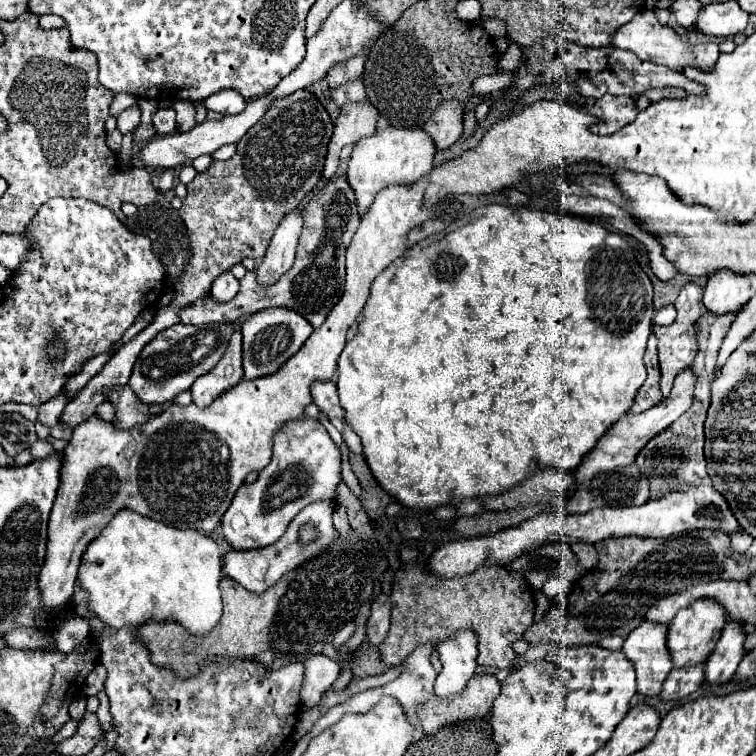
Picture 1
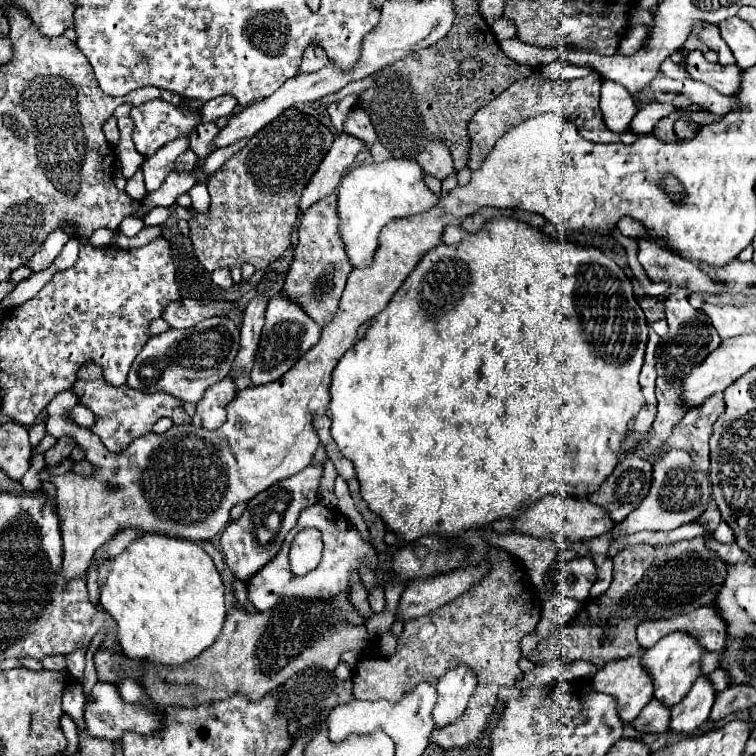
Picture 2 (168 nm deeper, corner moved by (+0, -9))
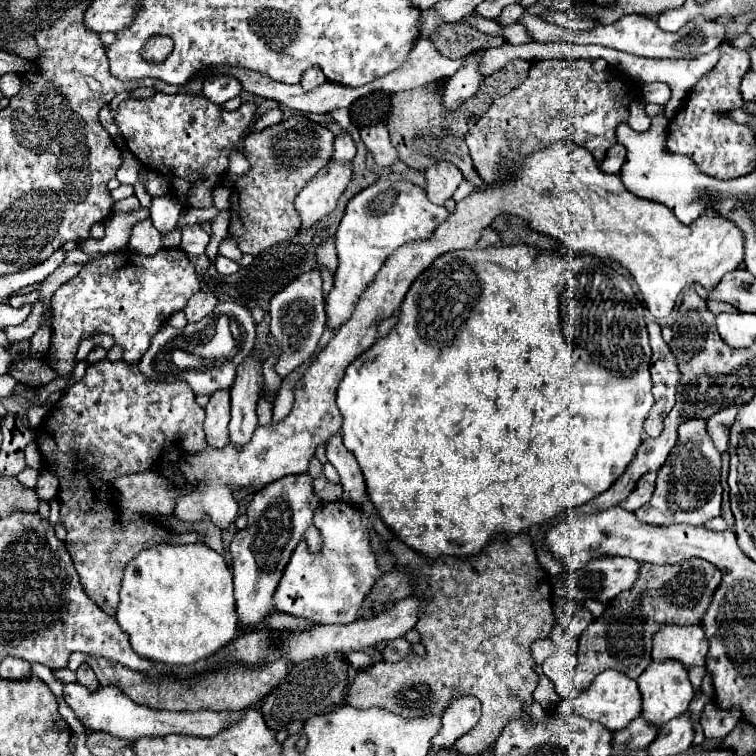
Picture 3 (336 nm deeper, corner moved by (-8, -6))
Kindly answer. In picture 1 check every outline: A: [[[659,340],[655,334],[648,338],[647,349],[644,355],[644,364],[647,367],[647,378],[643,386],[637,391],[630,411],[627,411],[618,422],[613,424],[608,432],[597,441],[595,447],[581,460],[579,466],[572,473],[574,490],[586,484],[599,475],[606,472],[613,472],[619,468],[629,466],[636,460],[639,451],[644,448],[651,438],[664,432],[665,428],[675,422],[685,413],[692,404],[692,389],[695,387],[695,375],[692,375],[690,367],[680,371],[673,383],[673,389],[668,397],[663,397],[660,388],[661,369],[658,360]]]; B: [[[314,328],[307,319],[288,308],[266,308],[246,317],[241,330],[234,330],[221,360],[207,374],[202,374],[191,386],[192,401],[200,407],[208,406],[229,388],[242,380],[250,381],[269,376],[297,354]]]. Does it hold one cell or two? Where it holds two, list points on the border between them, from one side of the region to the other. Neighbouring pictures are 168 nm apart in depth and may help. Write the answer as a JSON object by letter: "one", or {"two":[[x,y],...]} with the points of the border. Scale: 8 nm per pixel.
{"A":{"two":[[664,398],[653,407],[649,407],[641,413],[629,411]]},"B":{"two":[[241,331],[241,355],[242,379]]}}

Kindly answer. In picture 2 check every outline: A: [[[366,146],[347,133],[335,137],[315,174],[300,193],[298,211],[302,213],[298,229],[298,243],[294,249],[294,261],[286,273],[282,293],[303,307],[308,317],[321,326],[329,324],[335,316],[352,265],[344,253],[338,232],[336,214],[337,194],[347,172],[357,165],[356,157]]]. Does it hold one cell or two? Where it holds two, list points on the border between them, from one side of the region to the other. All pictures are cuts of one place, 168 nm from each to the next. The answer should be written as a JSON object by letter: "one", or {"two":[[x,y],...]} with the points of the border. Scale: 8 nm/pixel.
{"A":{"two":[[335,193],[332,192],[323,197],[302,213]]}}

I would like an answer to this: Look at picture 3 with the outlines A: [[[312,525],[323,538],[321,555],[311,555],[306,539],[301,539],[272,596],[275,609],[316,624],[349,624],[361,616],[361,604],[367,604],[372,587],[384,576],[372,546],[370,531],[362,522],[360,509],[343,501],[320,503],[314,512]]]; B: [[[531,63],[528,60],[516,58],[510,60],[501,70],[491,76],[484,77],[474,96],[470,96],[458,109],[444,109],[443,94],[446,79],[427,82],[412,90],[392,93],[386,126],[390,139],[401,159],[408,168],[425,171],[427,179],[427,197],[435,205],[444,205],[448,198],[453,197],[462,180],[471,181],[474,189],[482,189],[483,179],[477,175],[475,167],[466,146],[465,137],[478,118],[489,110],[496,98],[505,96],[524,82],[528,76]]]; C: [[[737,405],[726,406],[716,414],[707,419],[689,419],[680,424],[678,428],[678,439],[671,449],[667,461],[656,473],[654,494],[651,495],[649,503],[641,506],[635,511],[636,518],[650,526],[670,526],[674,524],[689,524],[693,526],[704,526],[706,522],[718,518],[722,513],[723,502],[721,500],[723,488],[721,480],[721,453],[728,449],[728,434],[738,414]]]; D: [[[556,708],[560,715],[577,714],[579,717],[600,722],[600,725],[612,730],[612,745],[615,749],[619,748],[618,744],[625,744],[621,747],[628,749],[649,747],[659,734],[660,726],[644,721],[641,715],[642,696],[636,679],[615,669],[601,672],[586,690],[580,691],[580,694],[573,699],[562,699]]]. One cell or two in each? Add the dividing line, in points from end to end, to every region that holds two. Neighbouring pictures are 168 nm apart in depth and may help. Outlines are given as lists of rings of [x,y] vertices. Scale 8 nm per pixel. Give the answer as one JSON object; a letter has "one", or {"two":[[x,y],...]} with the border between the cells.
{"A":"one","B":{"two":[[425,171],[437,161],[445,160],[450,161],[464,178]]},"C":{"two":[[706,419],[706,433],[720,453]]},"D":{"two":[[640,715],[627,725],[613,732]]}}

